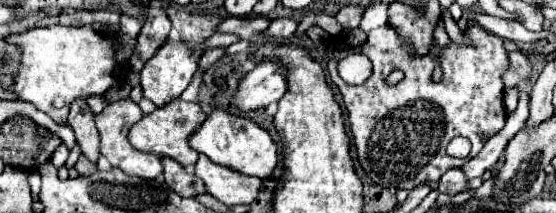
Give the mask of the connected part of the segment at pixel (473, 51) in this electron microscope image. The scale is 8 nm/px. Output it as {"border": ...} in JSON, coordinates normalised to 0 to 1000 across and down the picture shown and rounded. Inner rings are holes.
{"border":[[[694,113],[694,122],[687,122],[687,131],[676,131],[676,141],[669,141],[669,150],[662,160],[662,188],[658,188],[651,216],[640,216],[640,225],[612,225],[612,235],[608,235],[608,244],[604,244],[604,254],[601,254],[594,282],[590,282],[590,338],[594,338],[594,366],[597,366],[597,385],[601,385],[601,394],[612,413],[612,432],[615,432],[615,460],[619,460],[619,488],[622,488],[622,516],[626,516],[626,573],[629,573],[629,610],[633,610],[637,676],[640,676],[640,695],[644,695],[644,751],[647,751],[651,789],[658,798],[658,817],[662,817],[662,826],[665,826],[665,836],[669,836],[669,845],[673,845],[680,873],[709,873],[709,883],[741,892],[741,883],[748,883],[752,864],[763,864],[763,854],[784,854],[784,845],[791,845],[791,826],[795,826],[802,798],[809,798],[809,789],[820,789],[820,779],[835,779],[835,770],[842,761],[842,742],[853,742],[853,732],[856,732],[856,723],[860,723],[860,714],[871,695],[871,676],[878,667],[878,648],[885,648],[888,629],[896,629],[896,620],[906,601],[906,573],[910,573],[910,507],[906,507],[906,488],[903,488],[903,451],[906,451],[906,385],[903,385],[903,357],[906,357],[906,347],[910,347],[910,329],[917,319],[917,272],[914,272],[914,244],[906,235],[906,216],[903,216],[903,188],[899,188],[896,169],[888,169],[888,160],[878,160],[878,150],[874,150],[871,131],[863,131],[863,122],[842,122],[842,131],[838,131],[838,150],[835,150],[835,169],[838,169],[838,178],[853,178],[853,207],[845,207],[845,216],[831,216],[831,207],[809,197],[802,225],[791,225],[791,216],[781,197],[781,207],[777,207],[777,225],[773,225],[773,244],[770,244],[766,263],[745,263],[745,254],[737,254],[737,244],[734,244],[734,216],[730,216],[727,197],[719,207],[719,160],[709,141],[709,122]],[[640,244],[647,244],[647,254],[655,254],[655,263],[662,263],[662,272],[665,272],[665,291],[669,291],[669,357],[665,357],[665,366],[662,366],[655,394],[647,394],[647,404],[629,404],[629,394],[622,394],[622,385],[615,385],[615,366],[612,366],[612,357],[608,357],[608,338],[604,338],[604,310],[608,310],[608,291],[612,291],[619,263],[626,263],[626,254],[640,254]],[[784,282],[791,291],[791,319],[795,319],[795,338],[799,338],[799,357],[795,357],[795,376],[791,376],[791,385],[781,385],[781,376],[777,376],[777,329],[781,329],[781,291],[784,291]],[[709,329],[723,329],[723,338],[727,338],[727,376],[719,376],[716,394],[698,394],[698,385],[694,385],[694,366],[698,366],[698,347],[701,347],[701,338],[709,338]],[[820,638],[838,638],[838,648],[849,667],[849,714],[845,714],[845,732],[842,732],[842,742],[835,742],[835,751],[827,751],[827,742],[813,742],[813,732],[806,732],[806,723],[802,723],[802,685],[806,685],[806,667],[809,667],[813,648],[820,648]]]}

